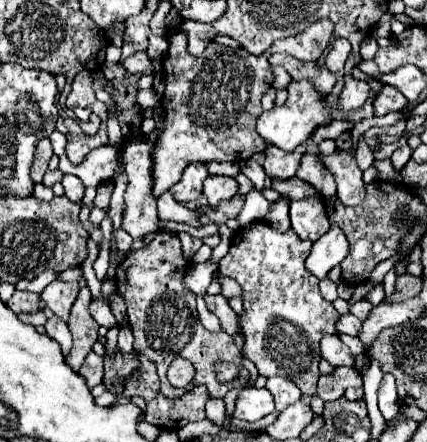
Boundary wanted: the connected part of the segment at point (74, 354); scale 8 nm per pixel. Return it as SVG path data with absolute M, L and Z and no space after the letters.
M89 287L79 289L77 301L71 307L71 319L69 319L69 329L73 333L73 347L67 357L67 363L79 371L81 363L85 361L85 355L91 351L93 343L97 341L97 321L89 313L89 303L91 303L91 293Z

